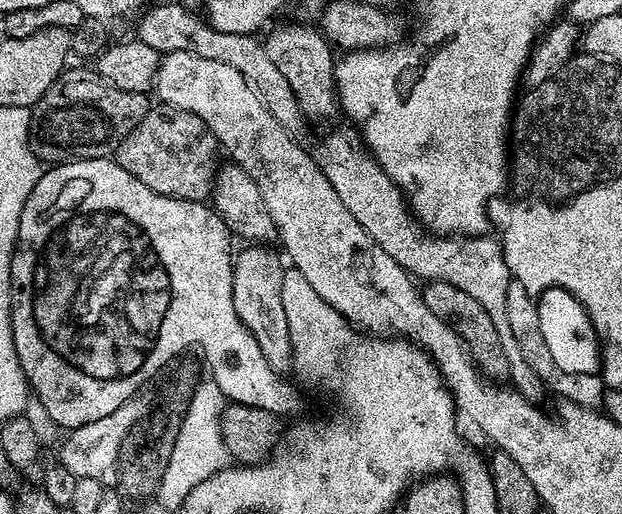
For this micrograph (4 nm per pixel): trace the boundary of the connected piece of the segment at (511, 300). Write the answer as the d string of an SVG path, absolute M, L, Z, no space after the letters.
M516 281L510 282L507 289L507 321L511 324L511 333L519 341L519 349L523 349L523 357L527 357L527 365L535 369L535 373L544 381L546 388L557 395L562 395L562 400L577 403L581 407L600 408L603 403L603 380L600 374L596 375L568 375L560 371L555 365L551 352L544 344L543 335L539 331L539 318L536 313L534 296L523 289Z

